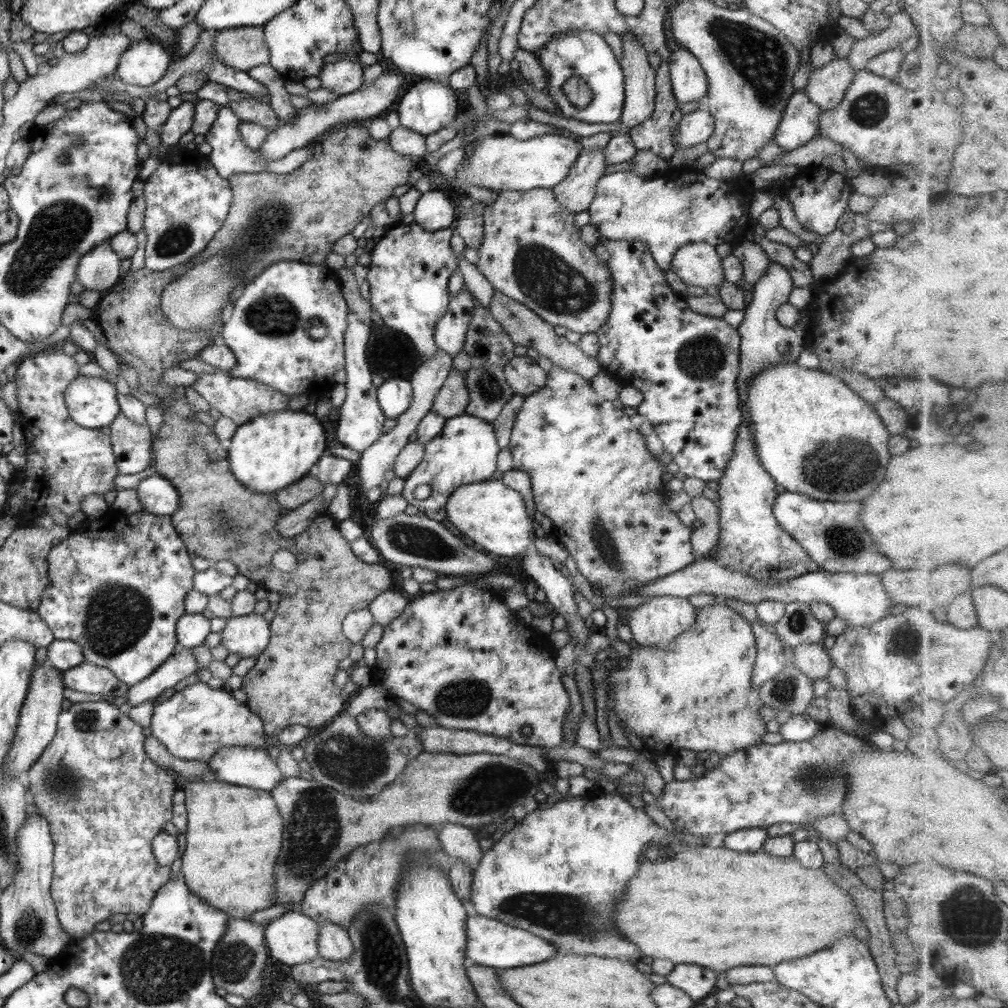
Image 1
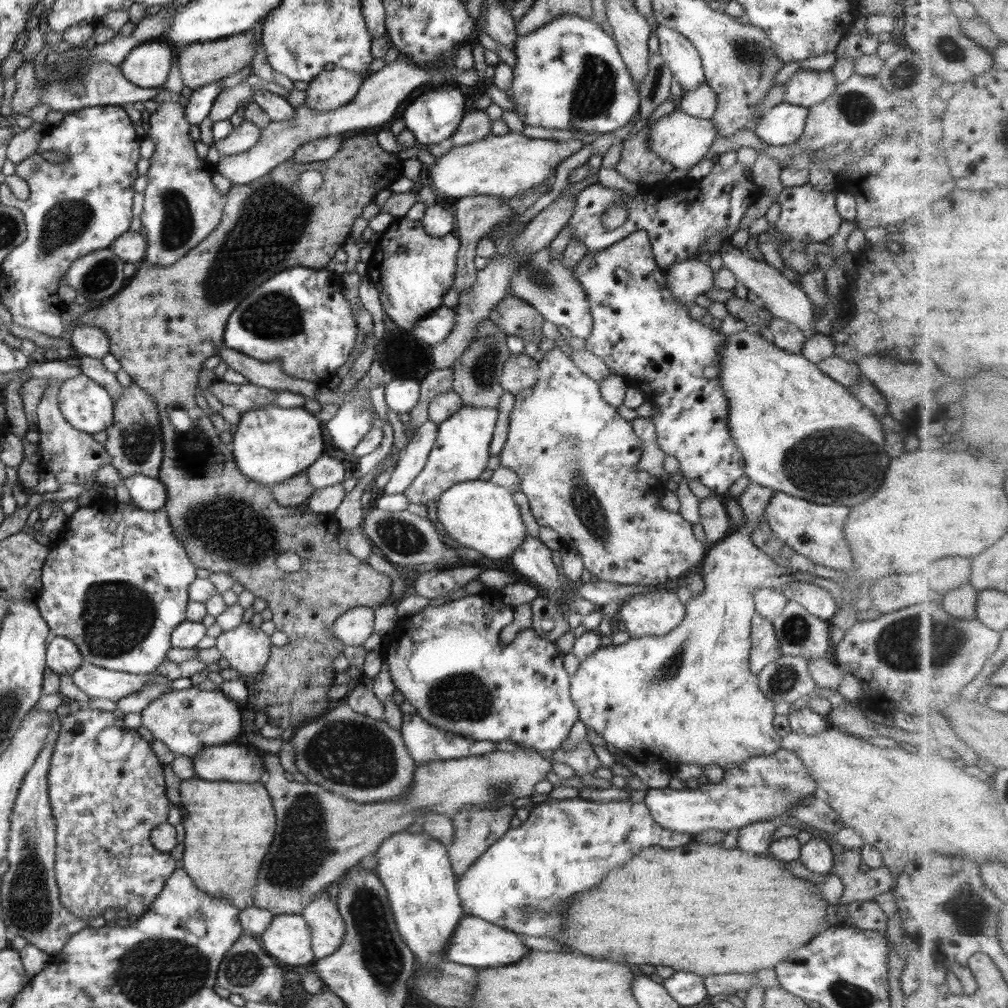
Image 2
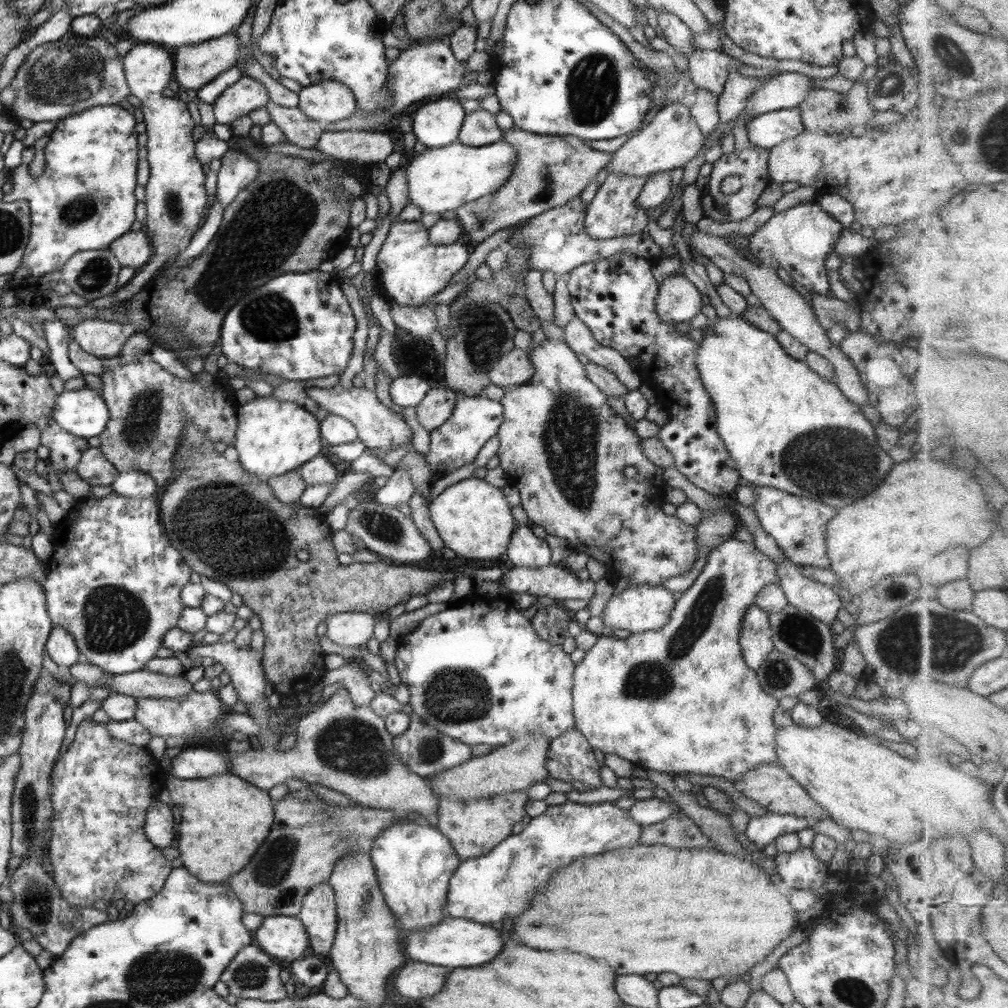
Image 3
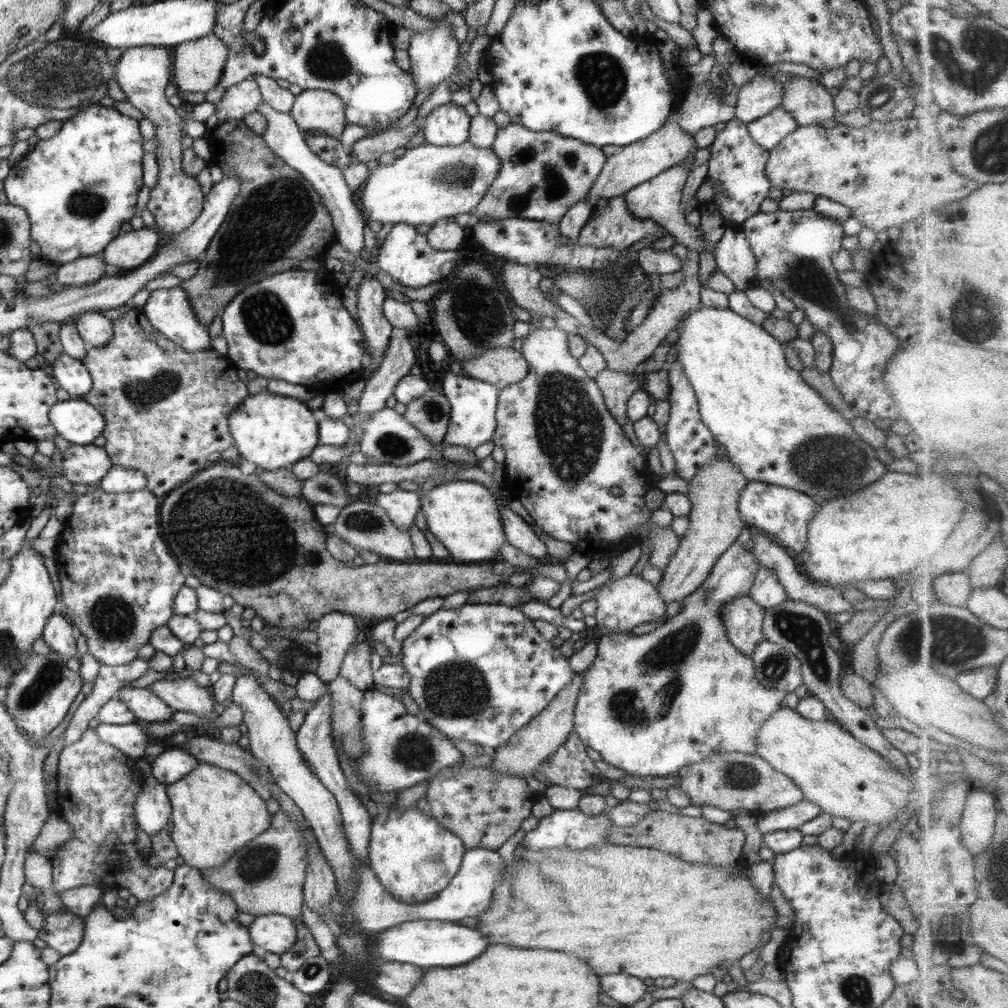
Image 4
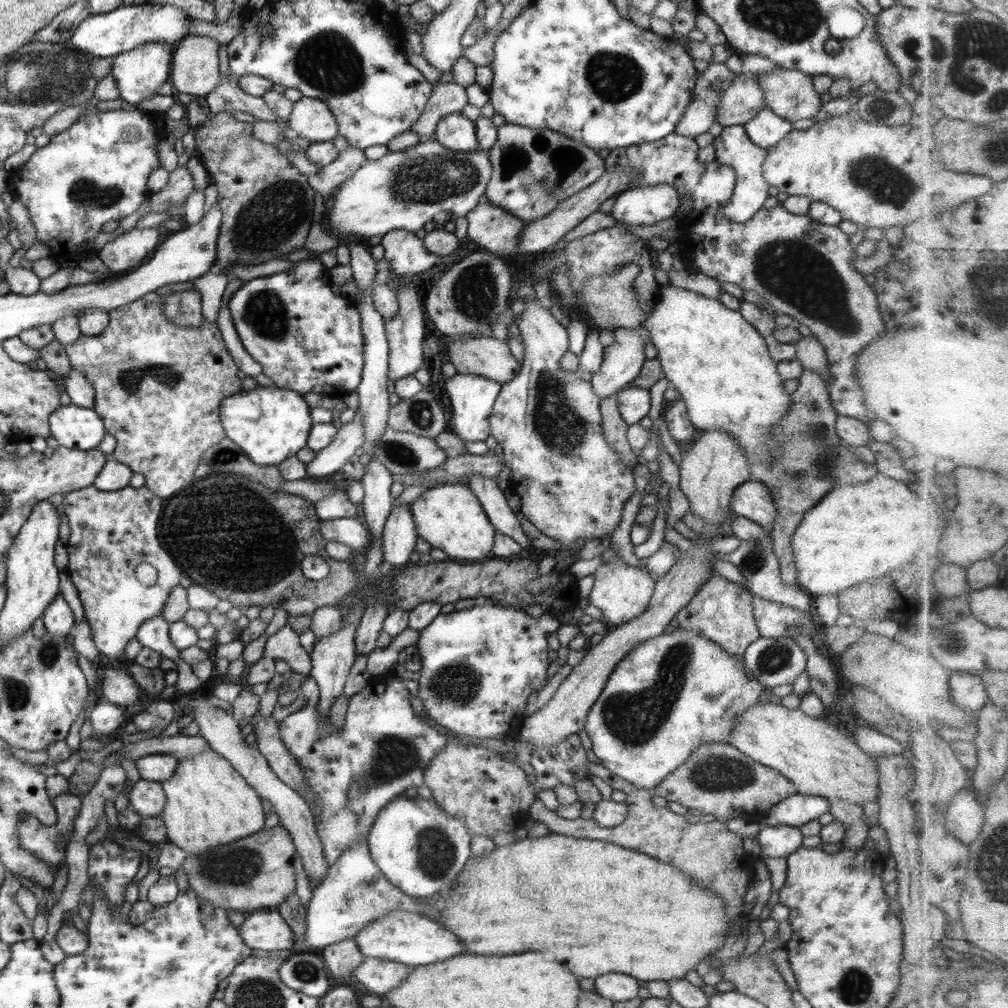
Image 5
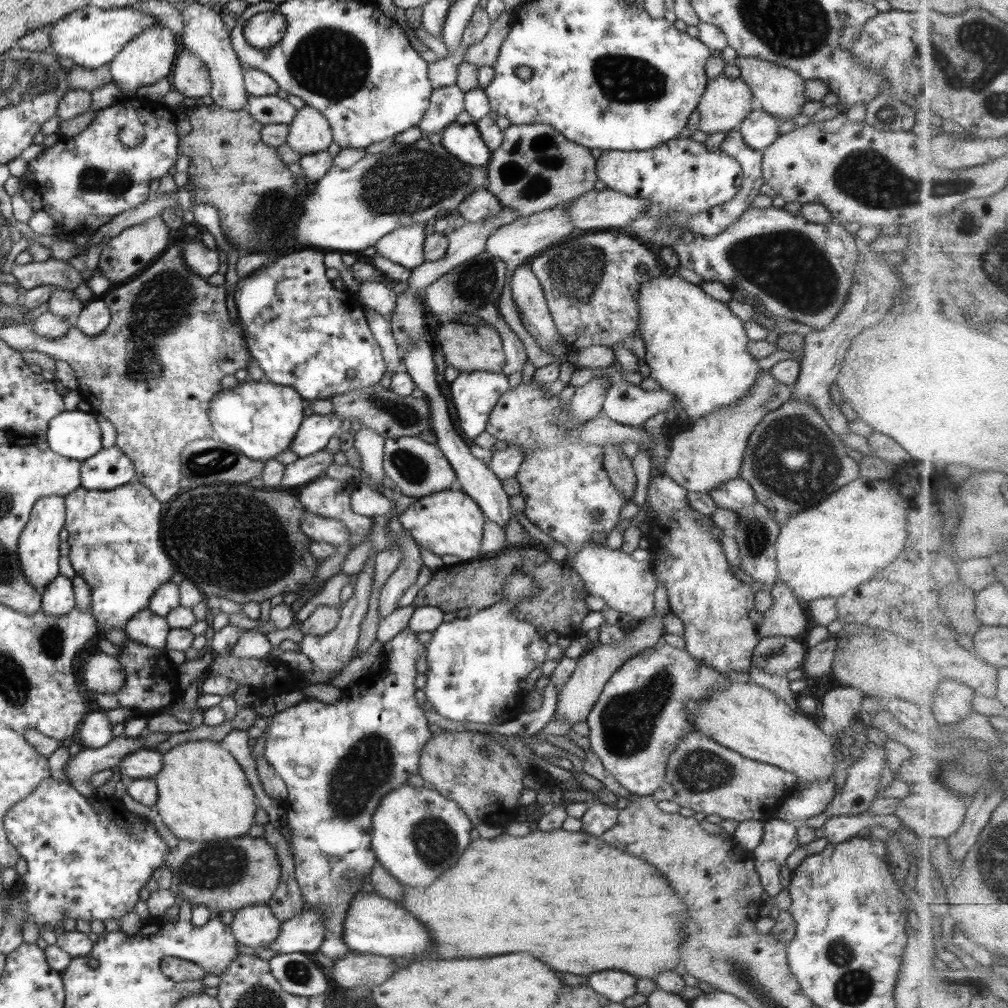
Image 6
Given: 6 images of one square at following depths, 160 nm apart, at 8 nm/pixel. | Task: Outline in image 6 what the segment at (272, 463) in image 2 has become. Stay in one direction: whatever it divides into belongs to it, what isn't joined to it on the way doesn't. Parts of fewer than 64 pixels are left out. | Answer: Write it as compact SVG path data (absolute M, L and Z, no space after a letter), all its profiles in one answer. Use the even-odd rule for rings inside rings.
M265 379L238 382L233 389L222 389L209 402L207 412L214 429L214 438L242 451L255 461L274 459L288 450L305 419L304 400L291 386L280 386Z

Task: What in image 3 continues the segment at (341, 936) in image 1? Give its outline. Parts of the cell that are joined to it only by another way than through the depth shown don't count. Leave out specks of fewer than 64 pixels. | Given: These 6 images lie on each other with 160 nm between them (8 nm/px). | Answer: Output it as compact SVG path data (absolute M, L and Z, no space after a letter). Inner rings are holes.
M329 883L317 884L308 891L297 917L307 930L310 951L326 958L337 927L335 892Z

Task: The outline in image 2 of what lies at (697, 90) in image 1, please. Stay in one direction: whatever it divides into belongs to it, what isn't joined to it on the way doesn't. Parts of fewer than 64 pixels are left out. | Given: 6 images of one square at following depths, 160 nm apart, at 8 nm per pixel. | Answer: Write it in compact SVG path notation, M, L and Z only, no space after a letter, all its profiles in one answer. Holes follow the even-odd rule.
M659 26L654 33L659 40L659 53L670 68L673 80L678 81L682 89L692 91L705 82L701 58L691 40L667 26Z

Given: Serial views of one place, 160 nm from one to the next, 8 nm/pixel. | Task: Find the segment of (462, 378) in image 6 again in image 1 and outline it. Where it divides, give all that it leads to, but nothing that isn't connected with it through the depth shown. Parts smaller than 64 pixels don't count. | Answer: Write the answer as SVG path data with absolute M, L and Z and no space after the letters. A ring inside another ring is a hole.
M466 412L447 418L442 432L424 445L425 453L418 466L405 478L401 495L418 508L419 513L428 518L444 522L447 520L446 503L459 486L492 479L498 472L497 458L501 451L493 423L476 418ZM428 484L431 494L425 500L414 497L414 490Z

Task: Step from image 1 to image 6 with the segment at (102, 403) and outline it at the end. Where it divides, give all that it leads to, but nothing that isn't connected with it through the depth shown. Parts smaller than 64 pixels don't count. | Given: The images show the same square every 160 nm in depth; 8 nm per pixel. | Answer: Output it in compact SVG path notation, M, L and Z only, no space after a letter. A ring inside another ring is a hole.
M83 410L66 411L49 422L49 448L69 459L84 461L102 450L96 416Z

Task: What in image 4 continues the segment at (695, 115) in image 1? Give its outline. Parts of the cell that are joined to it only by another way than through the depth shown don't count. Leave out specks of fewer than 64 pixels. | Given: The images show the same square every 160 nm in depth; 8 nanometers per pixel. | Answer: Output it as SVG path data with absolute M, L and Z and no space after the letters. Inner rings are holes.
M674 112L668 118L667 125L662 126L656 133L650 134L648 138L634 142L634 144L620 147L614 155L609 156L598 179L591 186L587 198L584 199L590 201L596 207L596 200L600 197L611 199L624 195L631 188L652 180L652 178L655 178L658 174L664 172L664 170L669 170L674 166L683 164L684 159L697 147L694 138L678 128L676 112Z

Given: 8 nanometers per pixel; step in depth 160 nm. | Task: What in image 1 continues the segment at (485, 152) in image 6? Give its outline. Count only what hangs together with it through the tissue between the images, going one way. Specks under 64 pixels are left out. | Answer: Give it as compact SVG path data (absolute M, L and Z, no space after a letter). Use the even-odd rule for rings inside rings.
M422 79L414 82L406 94L398 102L398 113L400 126L413 132L418 132L422 136L430 136L442 128L446 128L456 123L458 112L458 95L447 82L431 81Z

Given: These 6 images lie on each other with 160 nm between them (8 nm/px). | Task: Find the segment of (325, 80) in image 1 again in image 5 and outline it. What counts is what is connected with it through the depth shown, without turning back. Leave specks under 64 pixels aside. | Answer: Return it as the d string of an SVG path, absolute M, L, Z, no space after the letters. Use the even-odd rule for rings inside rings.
M307 96L293 103L288 127L296 137L306 138L310 142L330 142L338 137L336 118L326 102Z

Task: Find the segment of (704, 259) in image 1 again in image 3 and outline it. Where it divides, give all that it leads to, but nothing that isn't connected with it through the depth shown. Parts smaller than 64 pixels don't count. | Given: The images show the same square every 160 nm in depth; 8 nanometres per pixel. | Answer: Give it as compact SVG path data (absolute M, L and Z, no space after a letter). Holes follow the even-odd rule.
M673 273L662 280L658 292L655 311L664 322L688 322L701 312L703 294L684 273Z

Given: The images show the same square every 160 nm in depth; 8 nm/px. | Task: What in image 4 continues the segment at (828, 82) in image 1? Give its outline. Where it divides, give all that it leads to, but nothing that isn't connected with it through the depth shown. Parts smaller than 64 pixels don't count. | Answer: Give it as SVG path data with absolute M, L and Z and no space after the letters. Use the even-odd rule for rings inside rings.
M760 73L739 87L736 119L746 124L763 118L782 105L783 86L768 74Z

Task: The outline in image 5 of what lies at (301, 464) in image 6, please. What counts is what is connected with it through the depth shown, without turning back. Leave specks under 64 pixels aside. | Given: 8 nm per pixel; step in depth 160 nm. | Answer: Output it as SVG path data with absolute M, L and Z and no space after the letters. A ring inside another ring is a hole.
M356 411L352 421L343 424L322 450L318 450L312 462L306 462L307 477L330 476L338 472L351 456L365 443L365 430L362 415Z

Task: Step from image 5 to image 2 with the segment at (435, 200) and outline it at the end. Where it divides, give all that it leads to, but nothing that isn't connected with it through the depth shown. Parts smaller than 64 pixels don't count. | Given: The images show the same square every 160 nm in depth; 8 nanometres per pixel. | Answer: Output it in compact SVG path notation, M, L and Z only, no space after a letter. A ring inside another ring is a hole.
M509 131L503 136L490 134L471 144L452 147L448 154L436 158L434 165L427 168L428 178L433 192L440 198L456 200L484 195L510 199L554 178L558 166L585 145L571 137L557 142L526 138L522 133Z

